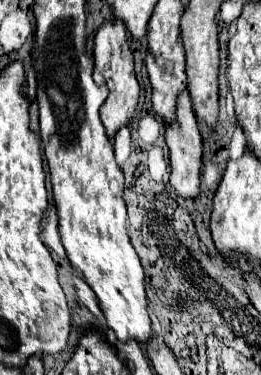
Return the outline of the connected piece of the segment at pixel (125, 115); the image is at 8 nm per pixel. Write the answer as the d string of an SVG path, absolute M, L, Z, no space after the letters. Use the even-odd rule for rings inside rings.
M104 20L102 26L96 32L94 38L94 82L96 84L106 84L110 94L106 98L106 102L100 108L100 118L102 124L106 128L108 138L114 138L114 134L126 126L134 114L134 108L138 104L138 94L140 94L140 86L134 74L134 58L132 52L128 48L128 40L126 40L126 26L122 24L122 20Z

